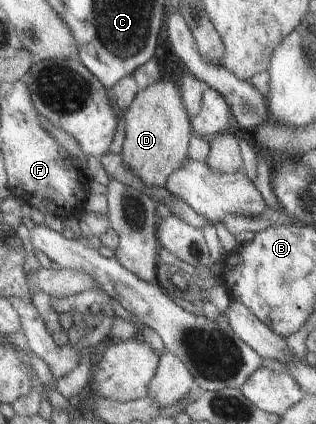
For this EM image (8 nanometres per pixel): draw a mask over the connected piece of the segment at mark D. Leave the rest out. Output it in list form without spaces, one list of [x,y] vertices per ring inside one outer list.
[[[161,79],[141,91],[128,106],[125,116],[125,138],[122,162],[144,184],[164,187],[167,179],[188,158],[191,122],[186,114],[180,92],[170,80]]]

